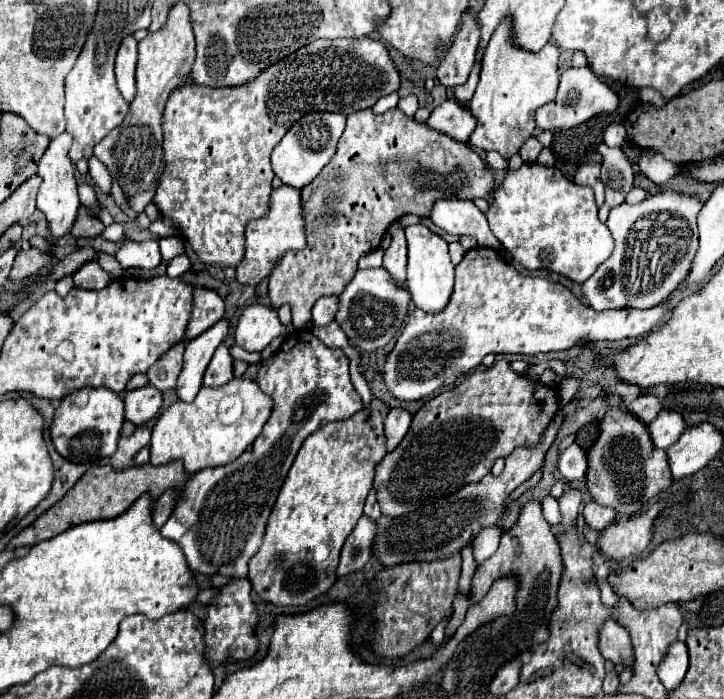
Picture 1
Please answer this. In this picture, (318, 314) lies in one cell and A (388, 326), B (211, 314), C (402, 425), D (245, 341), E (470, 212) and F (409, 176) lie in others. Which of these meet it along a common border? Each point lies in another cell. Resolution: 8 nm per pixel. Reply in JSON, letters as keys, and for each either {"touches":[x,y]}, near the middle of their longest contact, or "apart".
{"A":{"touches":[339,307]},"B":"apart","C":"apart","D":"apart","E":"apart","F":{"touches":[317,300]}}

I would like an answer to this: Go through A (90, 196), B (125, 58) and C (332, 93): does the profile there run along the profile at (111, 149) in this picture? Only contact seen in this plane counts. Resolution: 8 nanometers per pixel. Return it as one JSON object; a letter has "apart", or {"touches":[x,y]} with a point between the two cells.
{"A":"apart","B":{"touches":[134,73]},"C":{"touches":[160,124]}}

